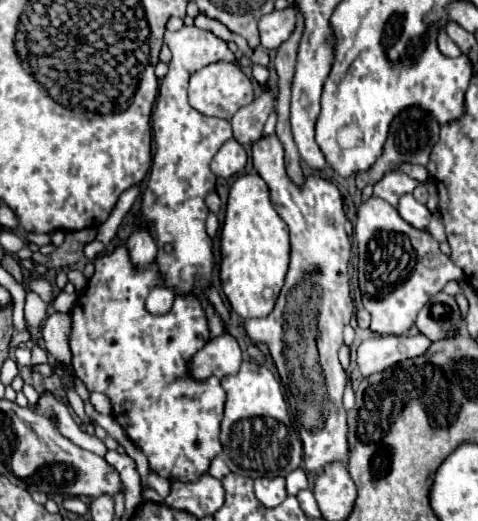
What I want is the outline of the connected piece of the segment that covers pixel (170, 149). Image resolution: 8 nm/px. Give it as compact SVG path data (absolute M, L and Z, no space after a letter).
M194 25L182 27L176 33L166 31L164 43L172 51L168 73L160 81L158 99L152 111L152 133L154 133L154 159L146 191L142 195L140 217L156 233L158 257L156 263L164 273L164 285L154 287L146 299L146 309L152 315L164 315L170 311L172 301L178 293L190 293L202 289L212 277L212 239L206 233L208 207L204 197L214 191L216 175L210 171L210 161L216 151L232 137L228 121L208 117L196 111L188 103L188 79L198 69L216 61L236 61L226 41L210 31L202 31Z

